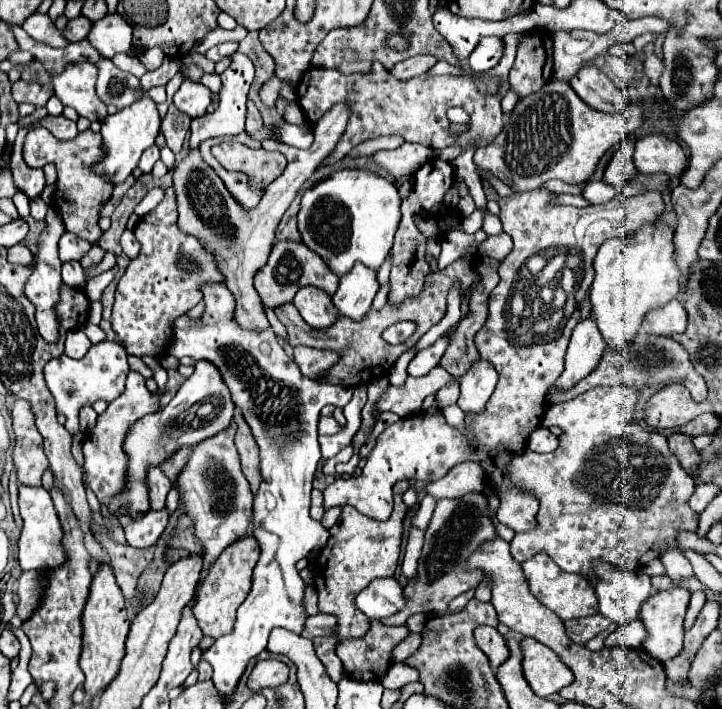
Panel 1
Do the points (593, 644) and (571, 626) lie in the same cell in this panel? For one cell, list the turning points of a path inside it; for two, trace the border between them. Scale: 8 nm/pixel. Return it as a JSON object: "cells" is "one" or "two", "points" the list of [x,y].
{"cells":"two","points":[[585,646],[586,643],[588,643],[588,641],[590,641],[592,638],[596,637],[597,635],[605,631],[611,625],[612,622]]}

